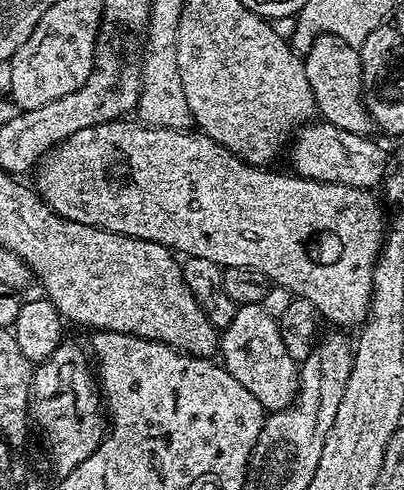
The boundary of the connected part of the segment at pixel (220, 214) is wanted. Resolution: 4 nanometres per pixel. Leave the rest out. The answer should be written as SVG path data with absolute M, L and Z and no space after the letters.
M124 118L74 132L42 157L36 166L35 174L36 184L34 183L34 186L37 193L54 213L69 222L88 224L111 231L113 234L128 235L130 238L146 239L149 242L168 246L177 253L182 252L182 255L187 257L212 260L213 263L223 268L256 268L260 272L264 272L264 276L268 276L273 285L291 290L303 302L314 307L322 318L324 316L328 321L335 322L338 325L335 327L338 328L354 325L357 327L366 321L370 299L374 297L374 263L377 262L378 254L382 251L384 235L388 229L387 219L385 217L382 219L383 203L380 198L380 203L378 203L378 198L374 195L377 193L373 189L361 190L339 182L317 182L311 178L300 178L293 172L277 174L274 168L247 164L226 146L220 145L218 141L212 140L199 131L160 129Z

